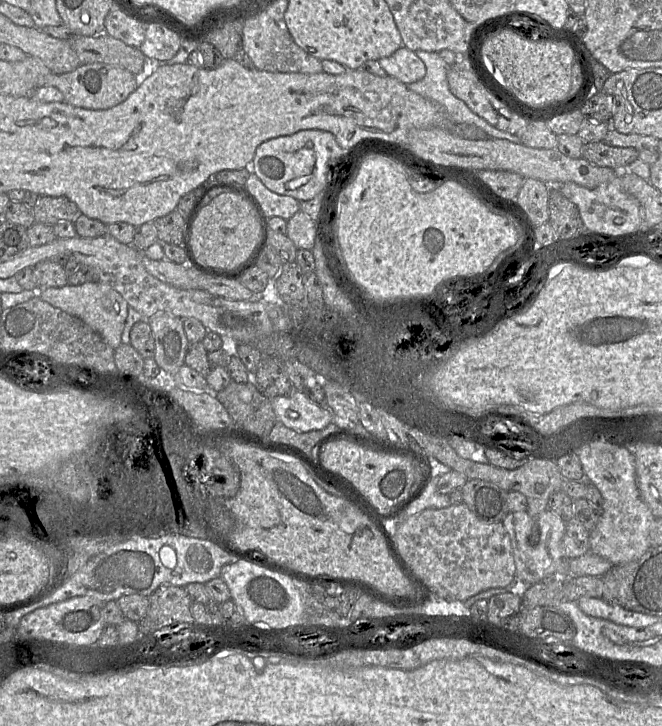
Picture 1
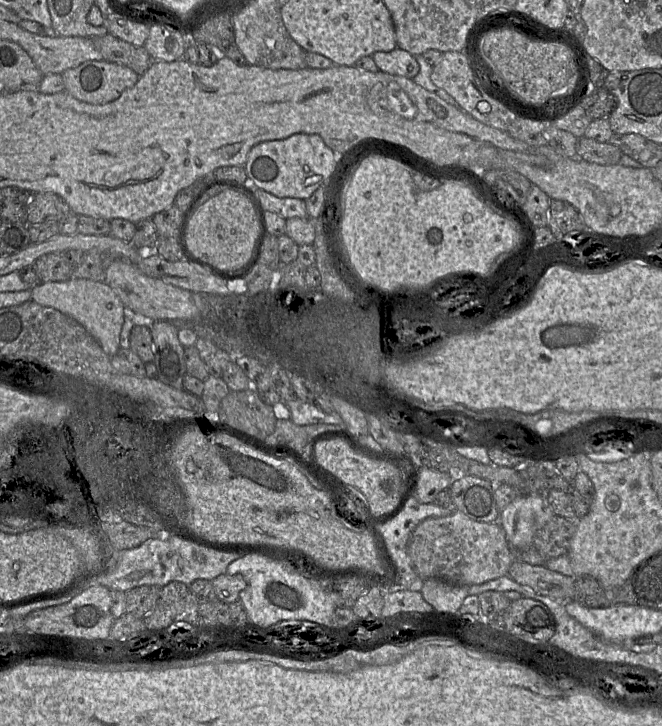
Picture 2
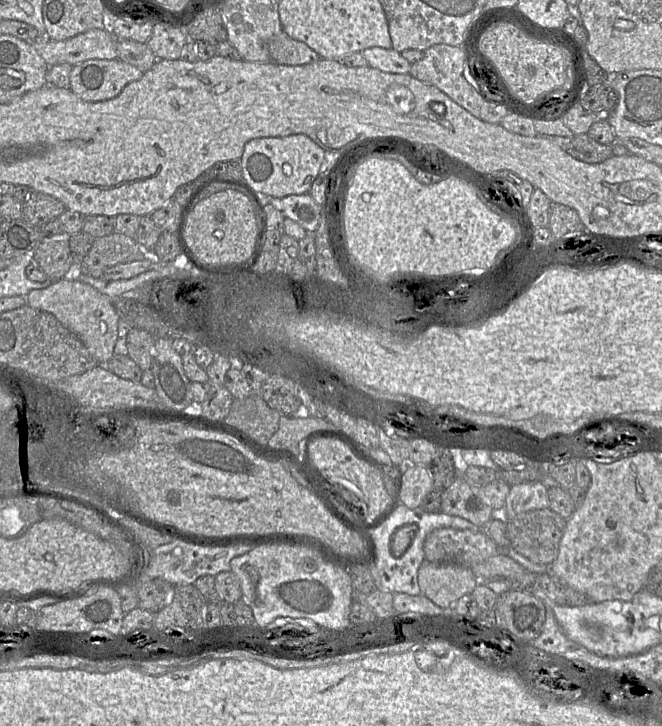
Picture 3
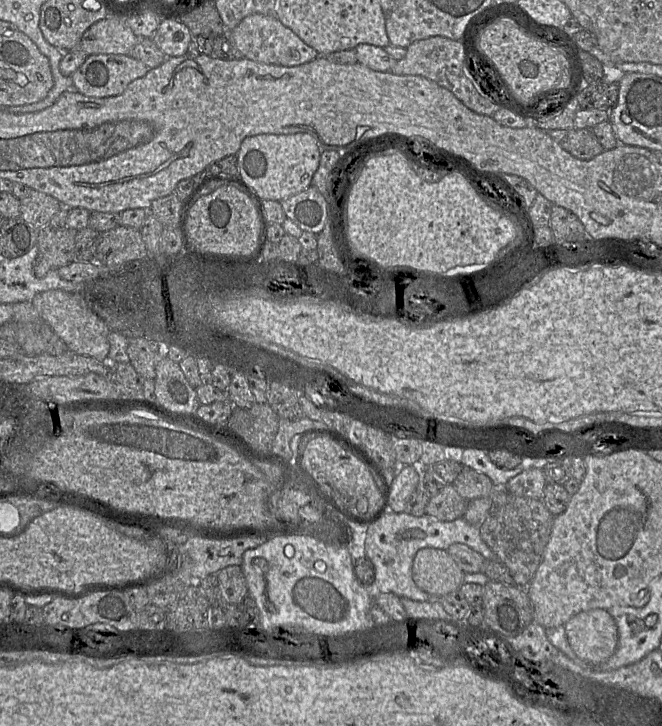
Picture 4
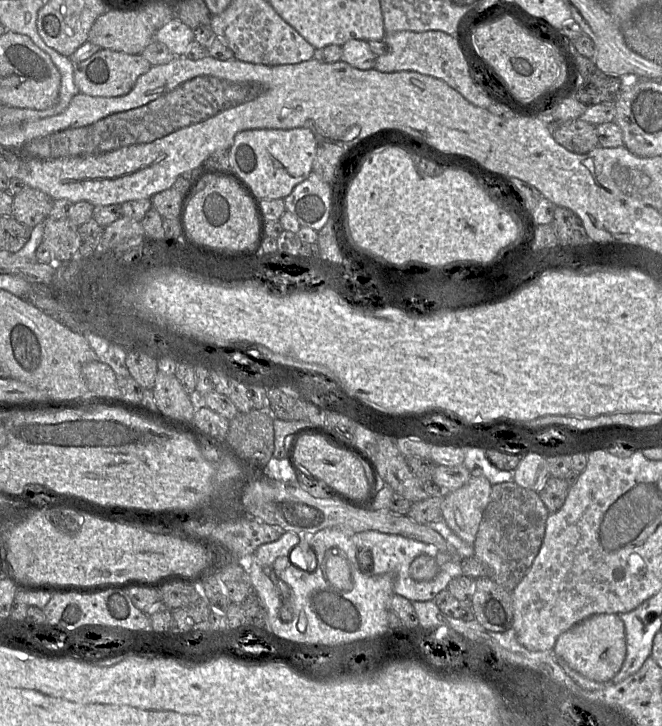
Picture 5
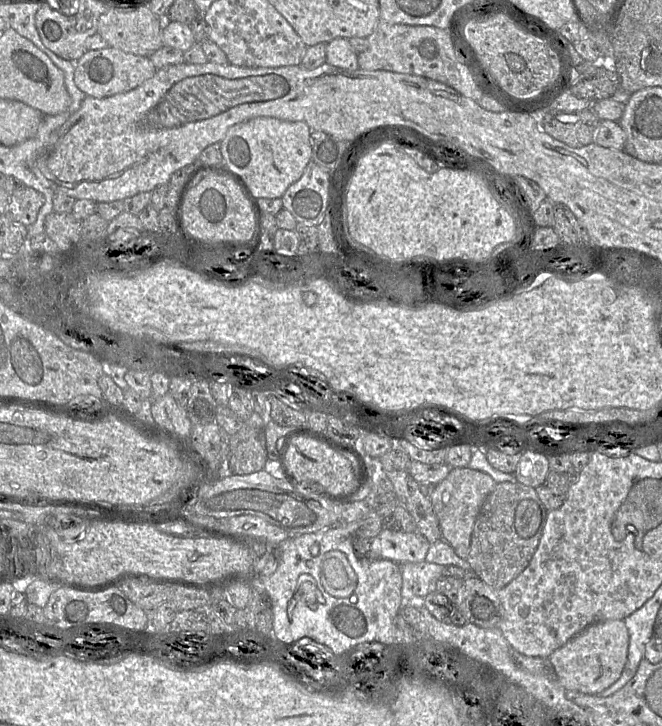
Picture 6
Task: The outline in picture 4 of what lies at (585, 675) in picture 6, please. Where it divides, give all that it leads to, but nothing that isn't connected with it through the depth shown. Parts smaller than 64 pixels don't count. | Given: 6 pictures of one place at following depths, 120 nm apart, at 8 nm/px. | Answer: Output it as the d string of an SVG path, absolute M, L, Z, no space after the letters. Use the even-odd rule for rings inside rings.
M606 609L580 612L572 616L564 628L570 647L582 662L604 663L617 648L617 625Z

